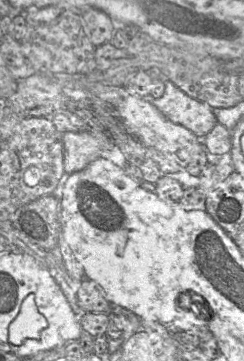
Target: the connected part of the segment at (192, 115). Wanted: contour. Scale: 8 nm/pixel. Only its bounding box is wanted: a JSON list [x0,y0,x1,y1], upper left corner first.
[144,79,218,140]

